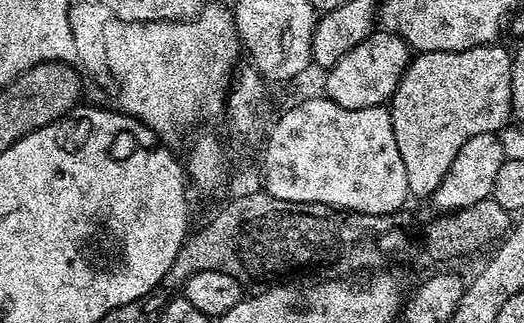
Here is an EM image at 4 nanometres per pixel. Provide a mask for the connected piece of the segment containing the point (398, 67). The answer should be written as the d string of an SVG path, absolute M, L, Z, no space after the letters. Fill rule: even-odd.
M374 31L367 39L363 39L363 43L359 43L359 47L351 47L351 51L347 51L343 59L339 59L339 63L327 70L324 74L324 96L339 107L348 109L385 105L399 87L410 60L410 47L400 35Z

